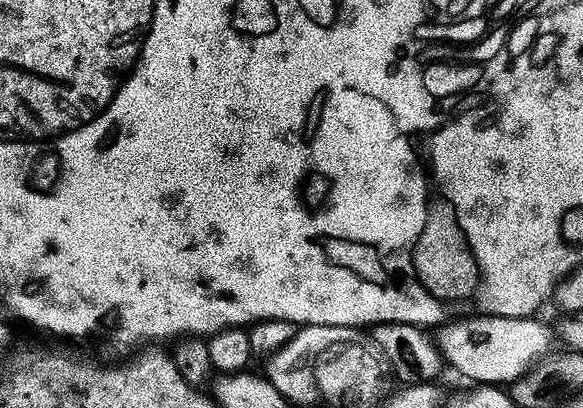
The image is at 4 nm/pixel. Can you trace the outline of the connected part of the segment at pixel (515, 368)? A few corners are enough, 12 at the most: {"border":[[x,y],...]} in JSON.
{"border":[[469,314],[440,325],[442,361],[481,386],[518,380],[550,325]]}

